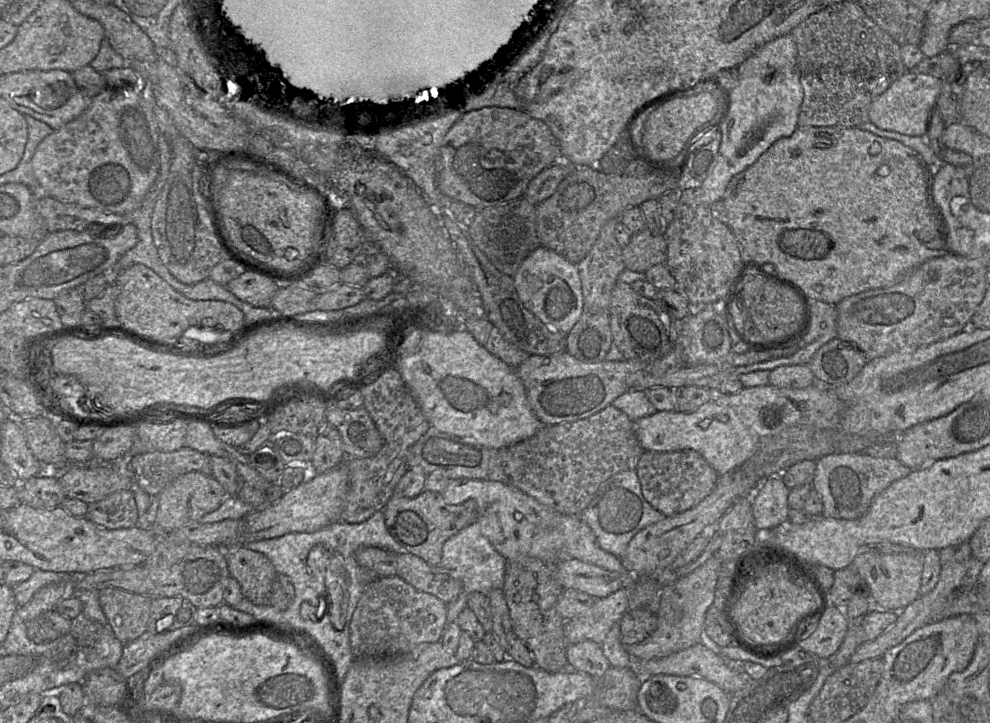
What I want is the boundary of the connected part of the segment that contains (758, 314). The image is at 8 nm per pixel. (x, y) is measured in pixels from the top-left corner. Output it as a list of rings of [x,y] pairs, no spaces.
[[[760,274],[748,275],[742,288],[744,305],[754,324],[768,343],[782,343],[799,336],[806,326],[805,308],[788,287],[772,282]]]

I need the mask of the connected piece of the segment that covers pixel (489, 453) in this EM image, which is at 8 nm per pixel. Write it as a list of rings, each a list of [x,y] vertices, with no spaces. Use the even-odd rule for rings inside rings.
[[[608,405],[581,420],[544,425],[530,438],[502,448],[488,448],[473,438],[447,434],[430,426],[408,449],[407,465],[408,469],[421,468],[427,475],[441,471],[450,480],[502,482],[562,514],[580,515],[604,481],[619,472],[636,470],[644,452],[634,431],[634,421]]]

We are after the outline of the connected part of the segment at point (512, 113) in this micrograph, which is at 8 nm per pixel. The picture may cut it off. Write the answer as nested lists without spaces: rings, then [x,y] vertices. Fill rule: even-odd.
[[[485,107],[464,114],[444,136],[438,151],[438,187],[444,195],[476,210],[494,207],[521,198],[534,177],[561,160],[558,140],[544,122],[525,111]]]

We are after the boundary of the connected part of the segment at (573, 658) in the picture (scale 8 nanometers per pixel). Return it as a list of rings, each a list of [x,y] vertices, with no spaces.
[[[591,640],[567,645],[566,654],[571,669],[585,672],[595,679],[600,678],[610,667],[602,645]]]

